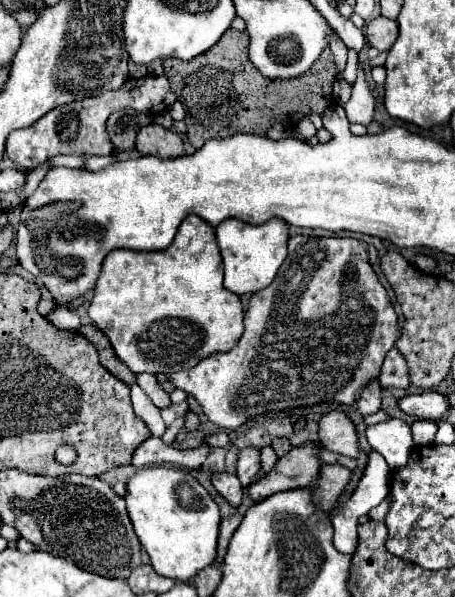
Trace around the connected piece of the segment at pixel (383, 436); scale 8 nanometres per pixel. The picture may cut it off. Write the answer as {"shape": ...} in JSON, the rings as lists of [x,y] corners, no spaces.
{"shape":[[[388,420],[366,428],[370,446],[384,456],[392,470],[406,464],[410,450],[414,448],[410,426],[404,420]]]}

